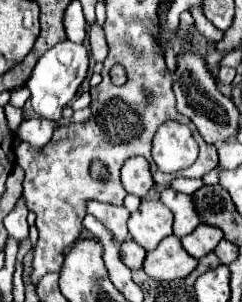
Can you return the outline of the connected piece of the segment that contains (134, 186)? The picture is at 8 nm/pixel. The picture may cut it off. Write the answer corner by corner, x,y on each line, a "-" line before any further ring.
130,158
122,166
122,186
128,194
144,198
154,186
150,166
144,158

